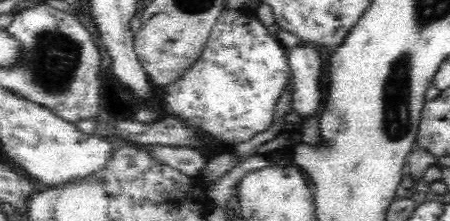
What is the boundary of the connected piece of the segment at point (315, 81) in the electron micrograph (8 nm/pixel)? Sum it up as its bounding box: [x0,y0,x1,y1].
[289,43,324,119]

